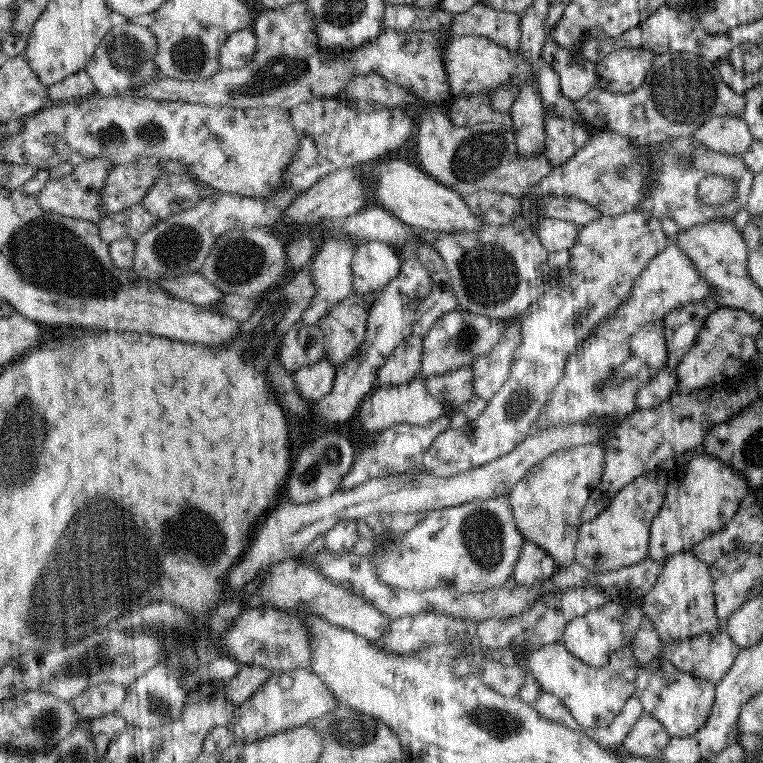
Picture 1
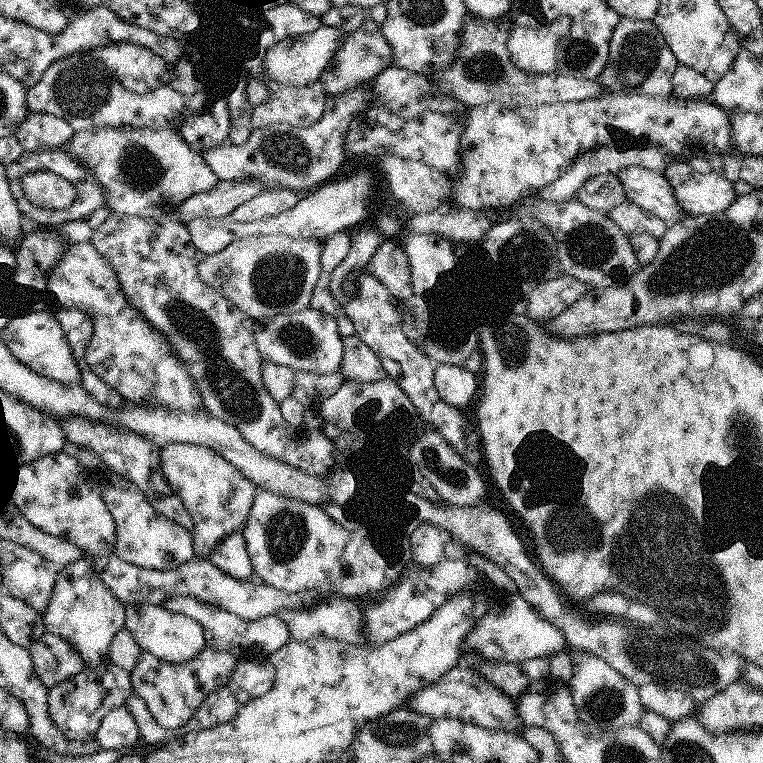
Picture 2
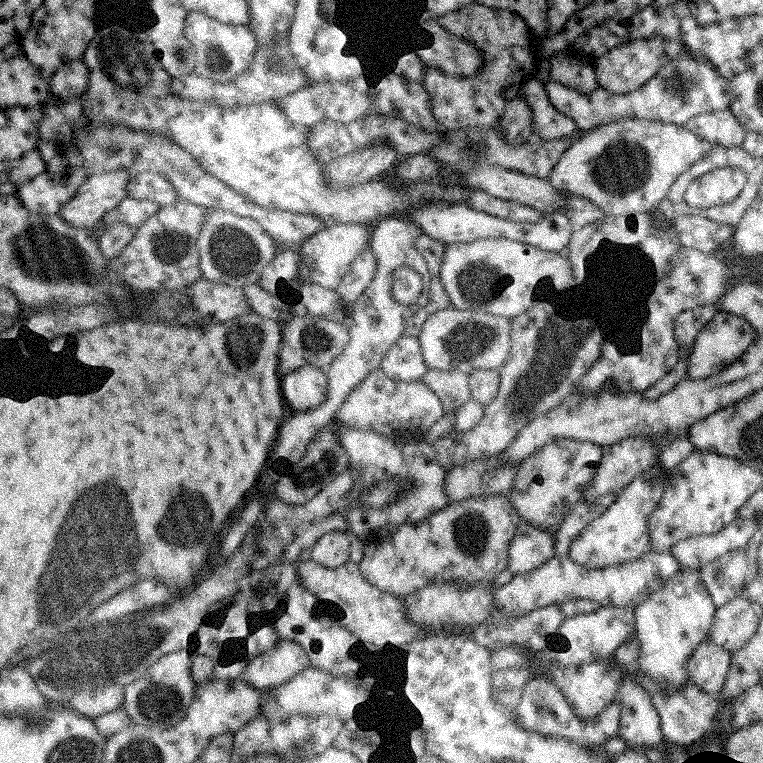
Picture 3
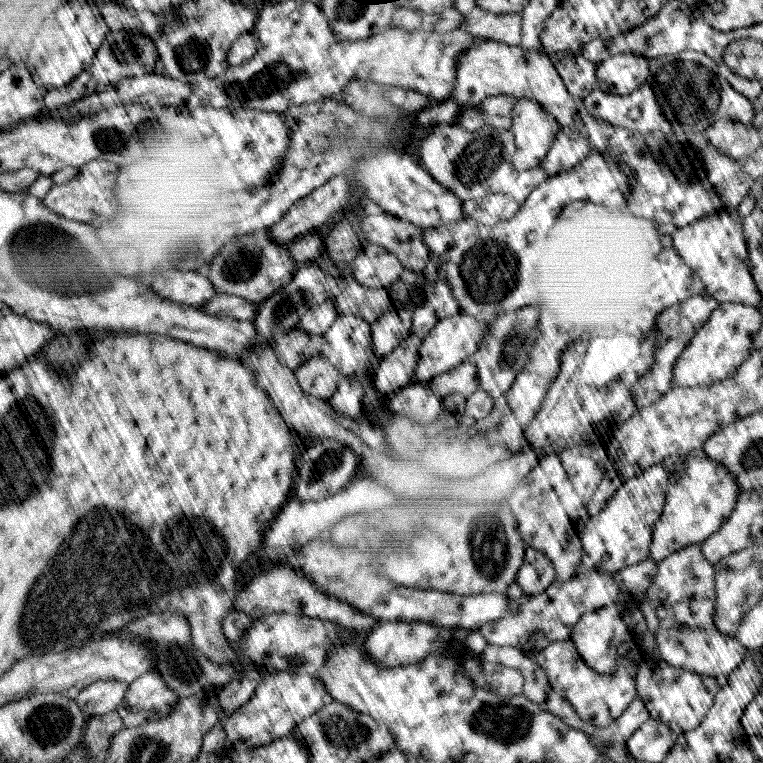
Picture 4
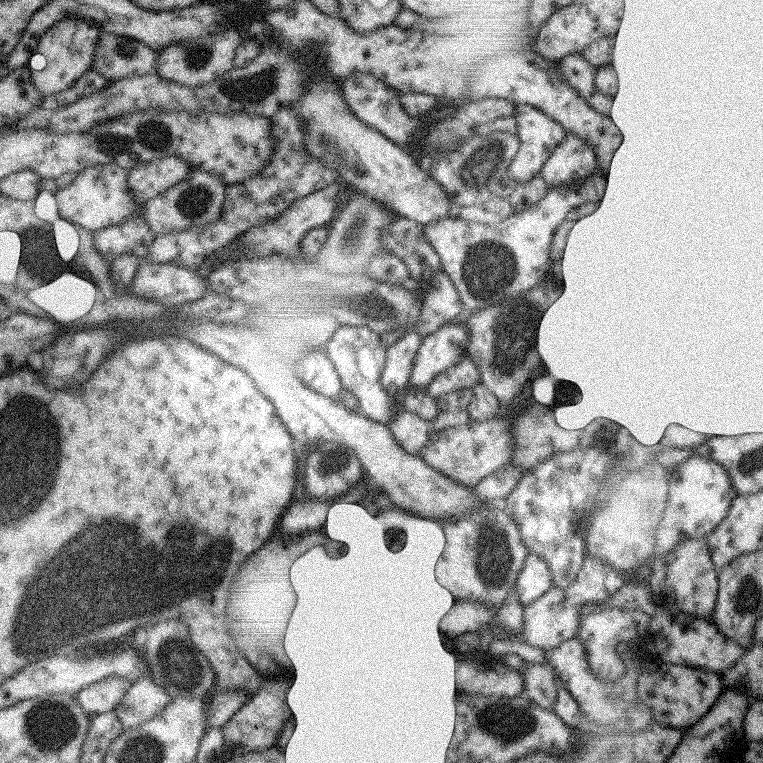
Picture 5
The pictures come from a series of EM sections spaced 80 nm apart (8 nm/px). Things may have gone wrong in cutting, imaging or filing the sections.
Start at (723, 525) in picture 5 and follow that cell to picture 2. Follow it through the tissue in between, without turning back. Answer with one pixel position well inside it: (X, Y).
(5, 521)

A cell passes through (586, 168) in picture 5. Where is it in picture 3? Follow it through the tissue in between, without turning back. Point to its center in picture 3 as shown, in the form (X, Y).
(548, 124)

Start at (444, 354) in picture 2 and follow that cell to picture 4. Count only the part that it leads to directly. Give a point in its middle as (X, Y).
(296, 347)

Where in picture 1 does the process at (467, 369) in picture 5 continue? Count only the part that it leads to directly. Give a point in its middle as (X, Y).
(454, 389)

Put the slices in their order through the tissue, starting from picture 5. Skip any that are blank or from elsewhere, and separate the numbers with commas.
5, 4, 1, 2, 3

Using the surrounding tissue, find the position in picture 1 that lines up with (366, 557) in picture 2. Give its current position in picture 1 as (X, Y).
(396, 557)

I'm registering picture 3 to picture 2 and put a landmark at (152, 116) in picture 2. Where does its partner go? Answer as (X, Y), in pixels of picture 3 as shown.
(610, 116)

